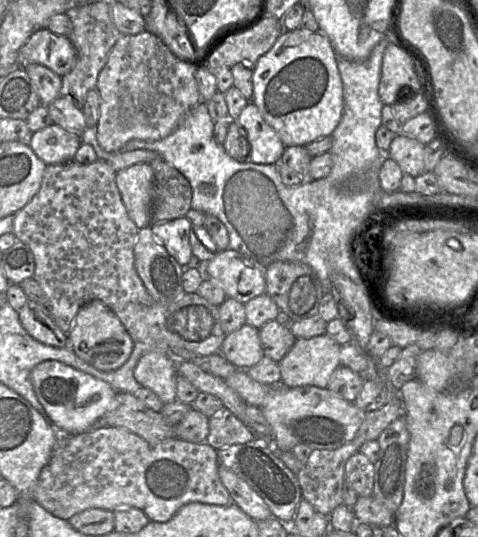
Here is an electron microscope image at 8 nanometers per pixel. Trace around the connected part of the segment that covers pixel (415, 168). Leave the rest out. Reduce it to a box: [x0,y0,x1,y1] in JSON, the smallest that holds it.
[387,134,425,178]

